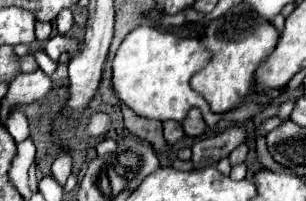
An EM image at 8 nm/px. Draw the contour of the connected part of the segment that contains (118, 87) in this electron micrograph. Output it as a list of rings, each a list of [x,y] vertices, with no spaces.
[[[140,25],[140,29],[128,33],[116,51],[112,61],[112,89],[120,103],[146,119],[182,121],[192,107],[198,107],[206,125],[217,133],[221,115],[211,112],[208,103],[190,87],[190,77],[208,63],[208,57],[208,49],[198,39],[178,39],[166,29]]]

